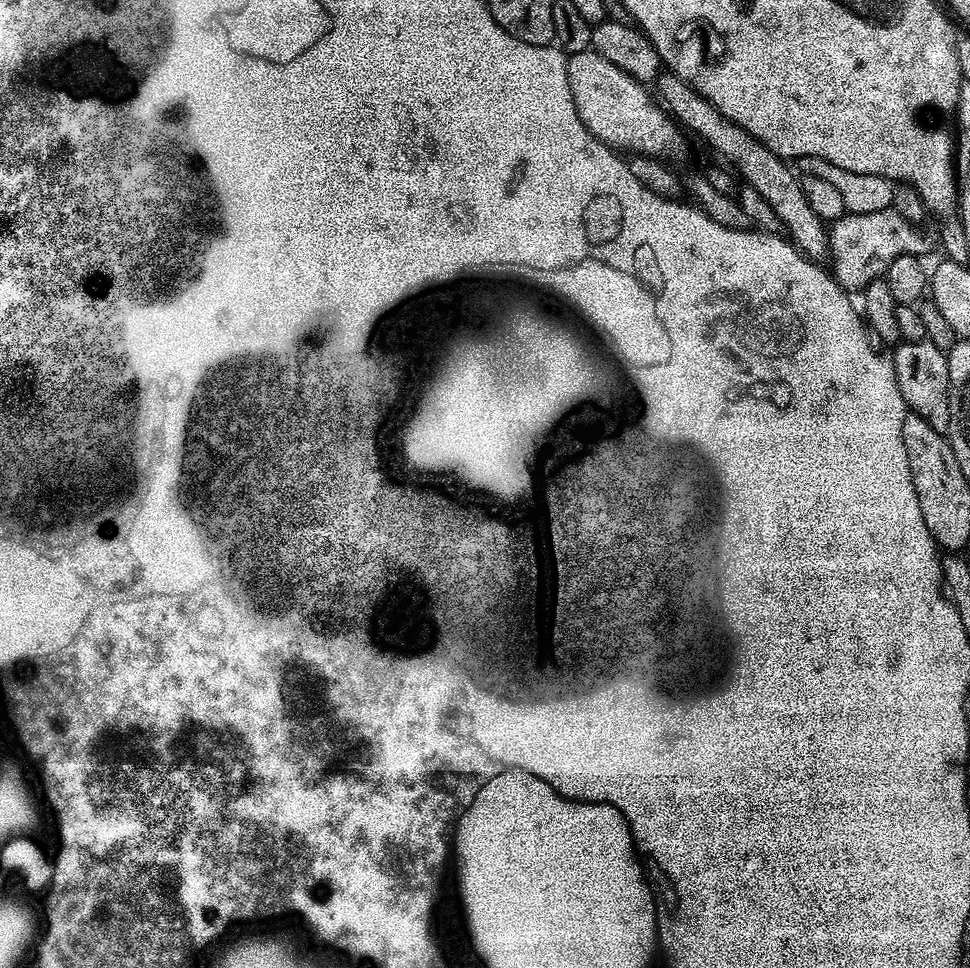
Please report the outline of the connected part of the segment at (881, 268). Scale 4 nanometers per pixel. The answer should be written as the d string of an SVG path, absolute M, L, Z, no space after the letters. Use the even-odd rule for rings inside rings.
M895 208L874 210L874 214L854 214L845 212L842 218L831 221L828 229L828 251L830 271L837 282L846 290L863 290L867 284L881 279L894 258L903 256L927 257L932 248L932 240L924 232L919 232L911 220L902 218Z

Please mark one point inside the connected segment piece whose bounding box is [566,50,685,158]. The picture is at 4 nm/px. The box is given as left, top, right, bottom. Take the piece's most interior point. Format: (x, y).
(616, 108)

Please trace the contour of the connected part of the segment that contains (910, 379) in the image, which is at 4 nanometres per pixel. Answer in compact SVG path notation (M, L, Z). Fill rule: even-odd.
M927 338L923 340L904 340L895 345L896 353L890 356L892 369L896 371L898 390L904 399L904 407L911 415L926 418L934 430L947 433L950 426L950 366L948 353L934 346Z

